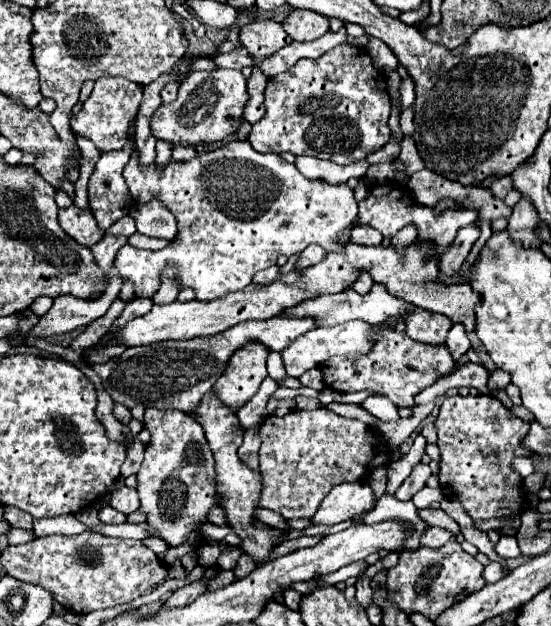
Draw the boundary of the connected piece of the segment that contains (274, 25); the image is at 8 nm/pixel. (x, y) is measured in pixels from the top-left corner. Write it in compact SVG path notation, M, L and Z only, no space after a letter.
M254 20L240 28L240 42L256 62L266 60L272 52L278 52L292 38L284 32L282 24L274 20Z

